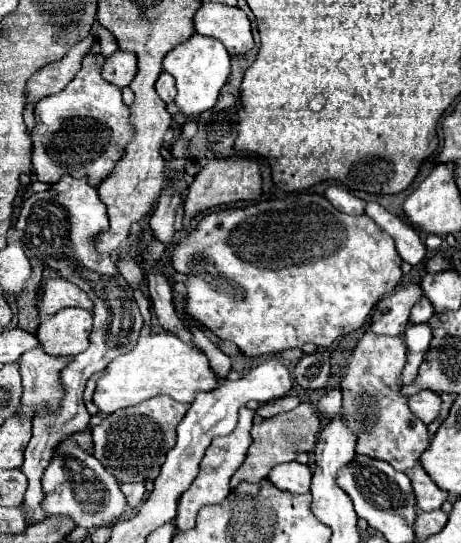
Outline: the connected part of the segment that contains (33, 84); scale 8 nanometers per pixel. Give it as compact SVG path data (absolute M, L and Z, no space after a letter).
M91 33L87 39L79 41L63 59L39 69L27 81L27 91L25 91L27 105L33 107L39 99L61 91L75 77L75 73L79 71L81 59L85 57L85 53L89 53L93 41L95 41L95 33Z

